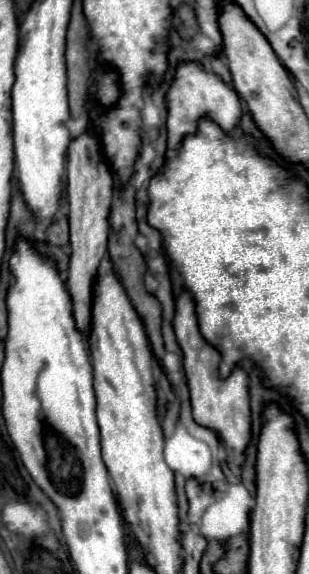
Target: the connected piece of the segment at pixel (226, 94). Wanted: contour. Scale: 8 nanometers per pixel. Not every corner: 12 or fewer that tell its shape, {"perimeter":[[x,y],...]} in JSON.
{"perimeter":[[198,63],[178,65],[166,95],[168,147],[204,117],[228,135],[242,101]]}

